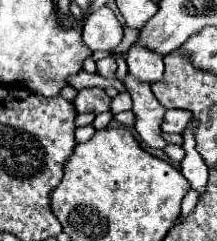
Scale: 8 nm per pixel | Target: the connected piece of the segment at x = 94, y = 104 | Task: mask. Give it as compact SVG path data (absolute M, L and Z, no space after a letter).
M82 88L82 90L78 90L72 104L74 104L76 114L110 112L110 96L102 88Z

